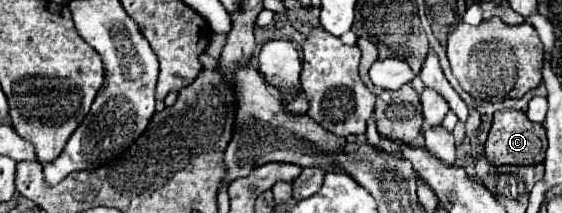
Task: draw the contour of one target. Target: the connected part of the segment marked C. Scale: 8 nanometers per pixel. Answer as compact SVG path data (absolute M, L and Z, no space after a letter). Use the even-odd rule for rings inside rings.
M502 109L494 113L494 123L486 141L486 157L494 165L538 165L544 163L546 131L542 125L532 123L522 111Z

